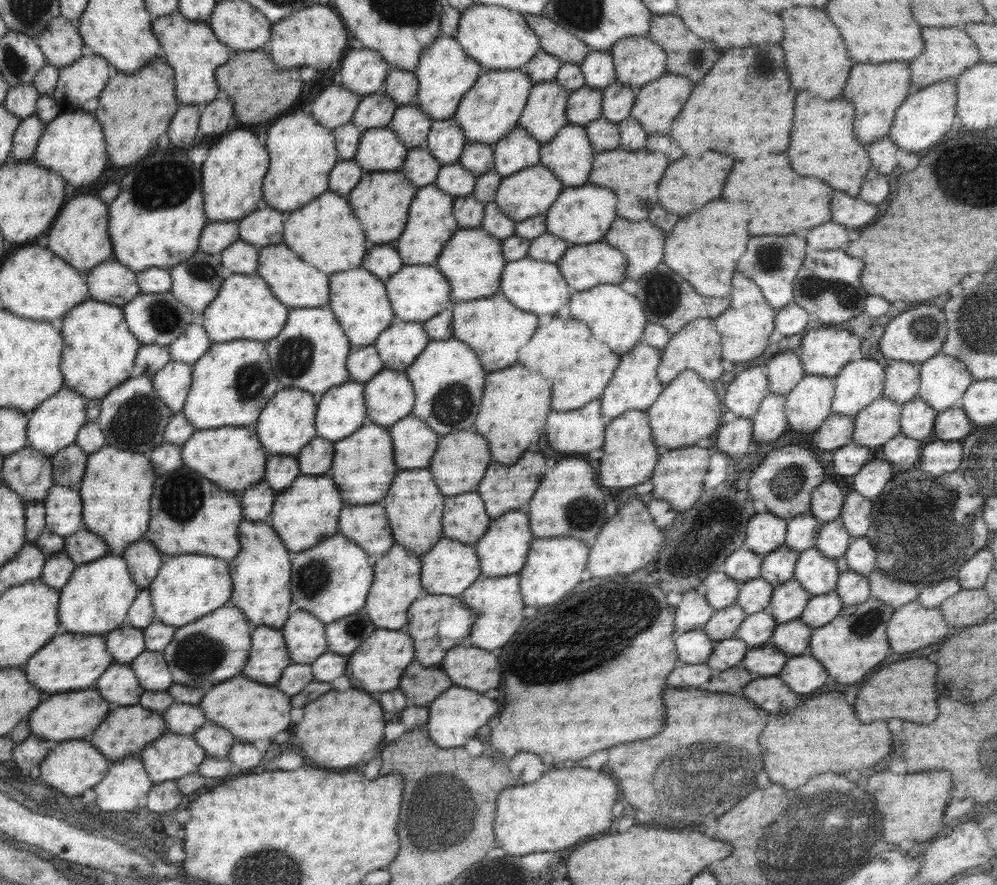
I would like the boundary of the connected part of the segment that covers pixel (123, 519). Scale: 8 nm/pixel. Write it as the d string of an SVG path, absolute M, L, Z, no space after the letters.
M104 445L88 455L85 473L78 485L86 530L96 533L109 546L109 554L122 556L130 544L144 540L150 522L150 498L156 480L148 453Z

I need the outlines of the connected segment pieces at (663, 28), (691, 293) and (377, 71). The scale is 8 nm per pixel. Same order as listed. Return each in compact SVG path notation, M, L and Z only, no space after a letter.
M653 16L646 37L666 51L667 73L688 76L688 80L692 80L692 82L700 82L710 72L710 68L716 64L716 60L720 58L720 52L716 50L716 46L712 42L706 42L706 40L694 36L678 16Z
M662 262L654 270L636 280L636 298L643 304L647 322L661 324L671 334L676 334L694 319L716 318L721 316L730 304L728 298L706 298L700 296L684 278L668 270Z
M352 50L341 60L342 86L362 98L379 91L392 69L384 57L373 50Z

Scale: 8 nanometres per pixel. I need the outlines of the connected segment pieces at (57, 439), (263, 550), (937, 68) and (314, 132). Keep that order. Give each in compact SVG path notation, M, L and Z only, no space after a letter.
M62 387L54 396L40 403L27 424L27 446L52 456L68 445L74 445L80 429L87 422L87 399L68 387Z
M243 520L238 527L240 552L231 558L230 574L232 574L233 591L228 604L239 608L244 616L255 627L270 626L274 630L281 630L293 609L290 588L290 560L291 553L274 532L267 521L252 522Z
M922 28L924 38L924 52L910 62L911 92L918 92L931 84L940 81L954 81L967 68L981 62L977 44L958 28Z
M283 114L267 130L264 148L269 154L270 166L263 180L262 205L288 212L302 208L317 196L329 190L330 171L339 158L332 130L317 123L310 114Z

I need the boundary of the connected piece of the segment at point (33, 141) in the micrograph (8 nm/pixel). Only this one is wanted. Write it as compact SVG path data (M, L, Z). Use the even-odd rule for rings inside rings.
M36 115L21 119L13 136L9 160L30 161L45 131L45 122Z

